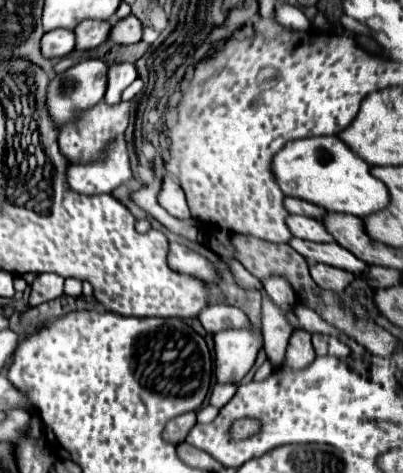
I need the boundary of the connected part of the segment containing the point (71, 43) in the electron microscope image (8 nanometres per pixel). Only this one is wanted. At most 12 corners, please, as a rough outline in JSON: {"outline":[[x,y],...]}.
{"outline":[[53,29],[43,35],[45,57],[65,57],[75,49],[75,33]]}

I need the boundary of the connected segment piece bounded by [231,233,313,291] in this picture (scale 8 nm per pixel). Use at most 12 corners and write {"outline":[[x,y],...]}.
{"outline":[[231,233],[237,259],[257,279],[283,275],[295,291],[313,283],[289,245]]}

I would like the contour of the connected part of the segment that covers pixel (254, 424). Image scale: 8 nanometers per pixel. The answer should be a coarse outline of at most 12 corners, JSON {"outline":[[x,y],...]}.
{"outline":[[241,419],[232,425],[229,435],[243,441],[261,431],[257,419]]}

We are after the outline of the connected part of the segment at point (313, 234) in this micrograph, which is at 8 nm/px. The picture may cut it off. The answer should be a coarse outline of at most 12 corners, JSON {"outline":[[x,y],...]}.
{"outline":[[291,215],[289,231],[315,243],[335,241],[321,221]]}

